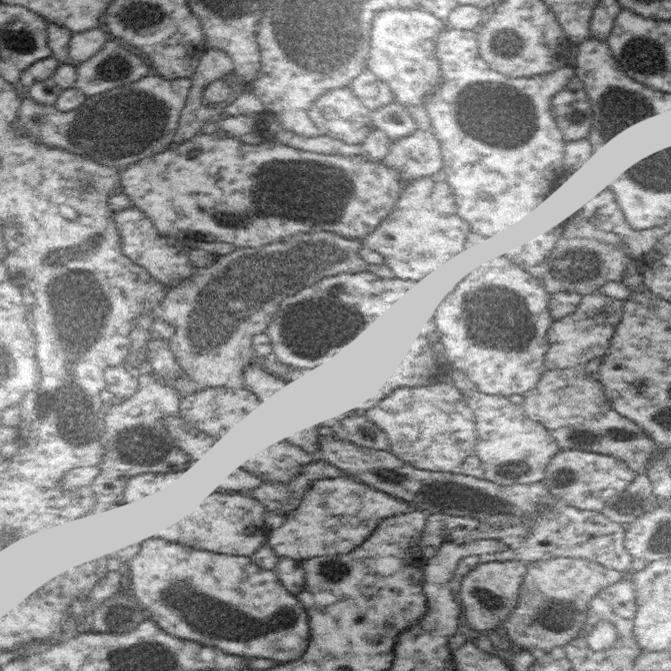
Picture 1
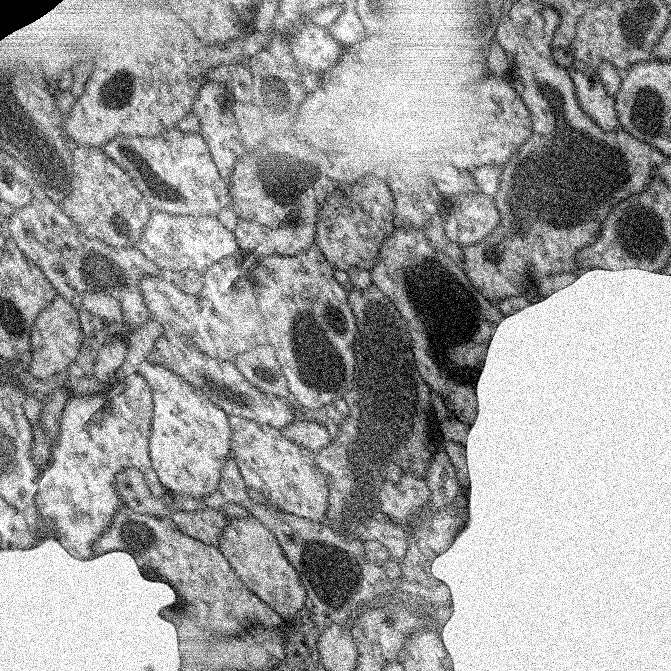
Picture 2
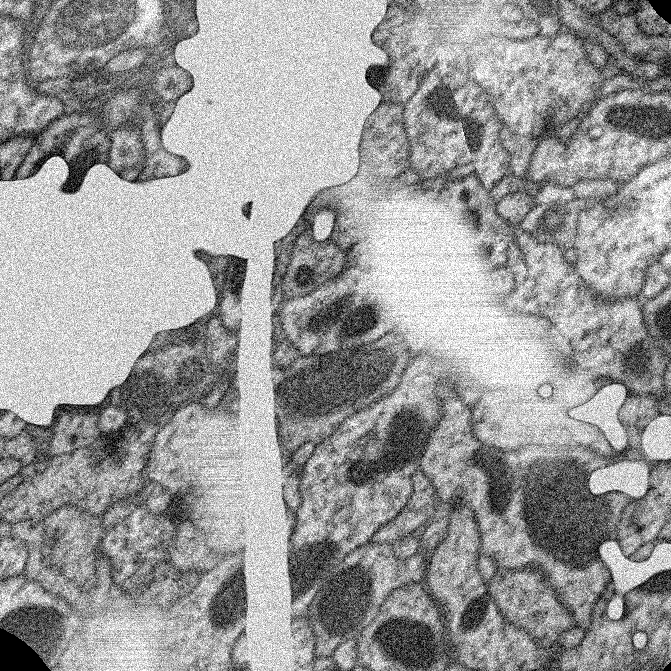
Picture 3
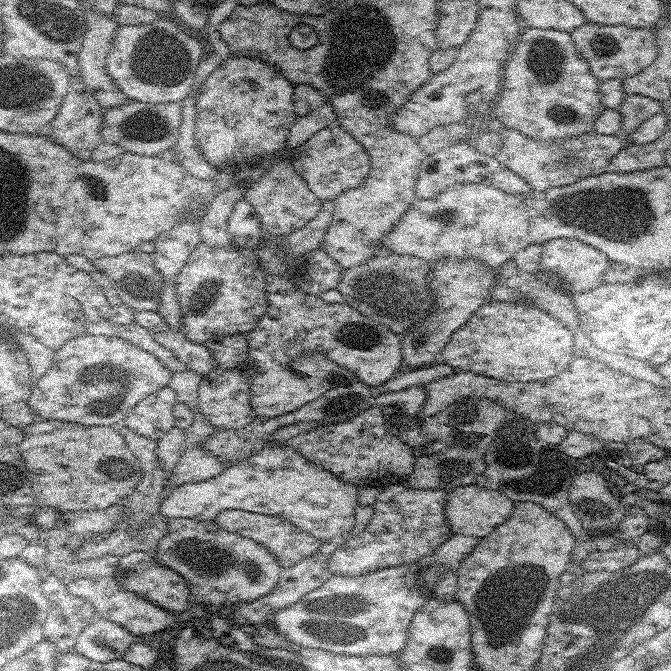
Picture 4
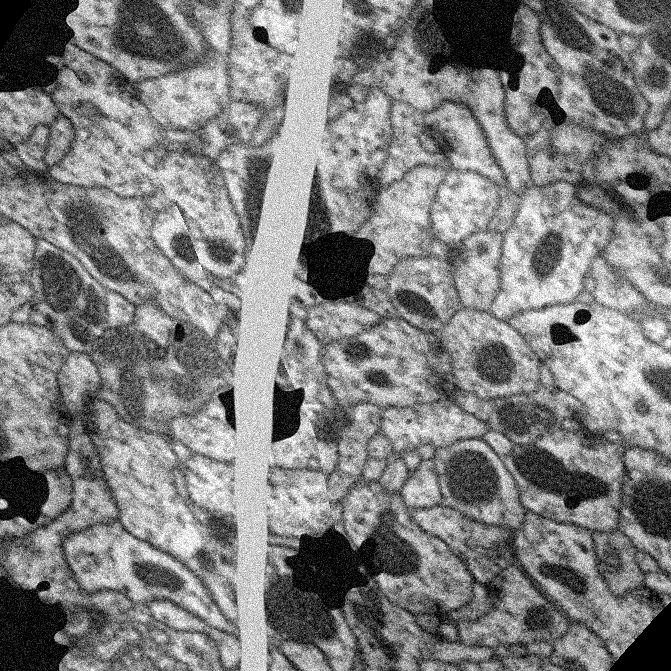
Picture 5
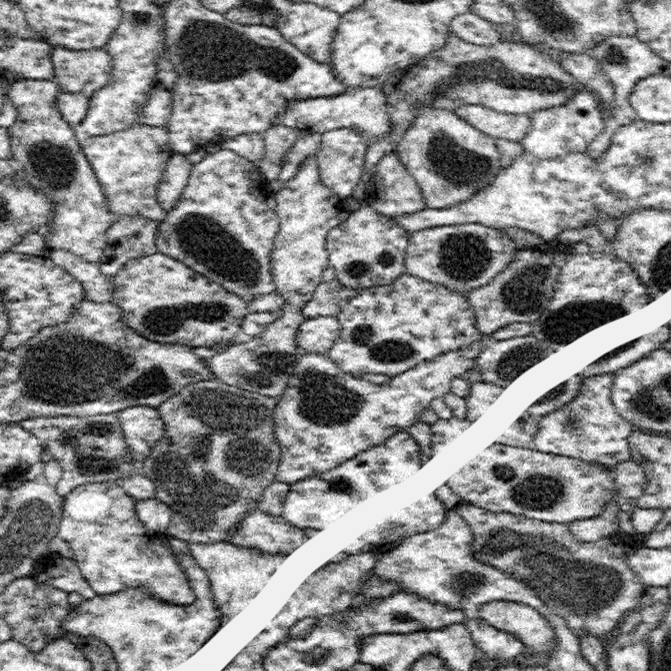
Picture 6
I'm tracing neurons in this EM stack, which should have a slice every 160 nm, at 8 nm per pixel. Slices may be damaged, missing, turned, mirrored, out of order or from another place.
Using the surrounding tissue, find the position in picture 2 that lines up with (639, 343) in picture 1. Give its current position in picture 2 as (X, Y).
(184, 79)

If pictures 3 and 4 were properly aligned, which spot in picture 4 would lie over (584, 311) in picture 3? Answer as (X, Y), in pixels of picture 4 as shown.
(179, 198)

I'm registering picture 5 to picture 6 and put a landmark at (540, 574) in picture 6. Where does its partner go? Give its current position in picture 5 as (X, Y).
(355, 648)

